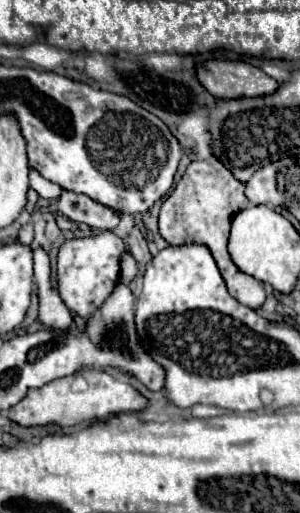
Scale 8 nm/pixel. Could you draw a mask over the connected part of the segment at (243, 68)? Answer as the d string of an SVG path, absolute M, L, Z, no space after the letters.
M207 60L197 66L199 82L219 100L267 96L279 90L279 82L247 62Z

